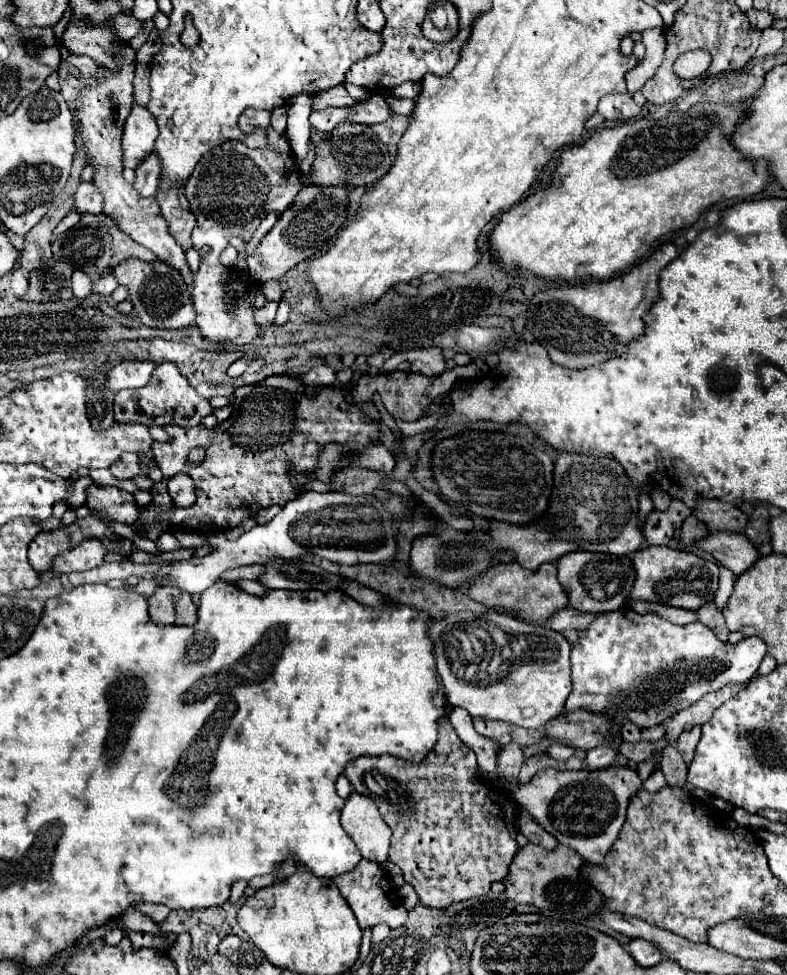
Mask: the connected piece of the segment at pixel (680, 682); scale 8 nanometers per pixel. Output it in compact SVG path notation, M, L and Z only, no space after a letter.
M625 606L599 614L587 630L579 632L579 644L571 650L573 692L565 712L587 708L607 712L619 724L631 720L639 728L651 728L707 692L751 680L765 654L767 646L759 636L727 644L701 622L677 626L655 614L639 616Z

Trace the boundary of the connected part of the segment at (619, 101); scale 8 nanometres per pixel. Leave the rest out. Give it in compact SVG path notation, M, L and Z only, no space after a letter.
M613 92L601 98L599 114L611 122L627 122L641 112L641 106L635 104L629 92Z

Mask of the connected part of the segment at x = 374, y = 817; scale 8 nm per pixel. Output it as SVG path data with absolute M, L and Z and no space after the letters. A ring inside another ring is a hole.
M351 792L351 796L343 806L341 826L355 842L357 850L365 860L373 860L379 864L387 862L391 846L391 830L381 818L371 798Z

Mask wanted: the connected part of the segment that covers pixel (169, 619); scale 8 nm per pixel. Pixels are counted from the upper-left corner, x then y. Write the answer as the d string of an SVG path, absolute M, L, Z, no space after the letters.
M157 588L149 598L149 616L155 624L195 624L197 606L191 594L175 588Z

